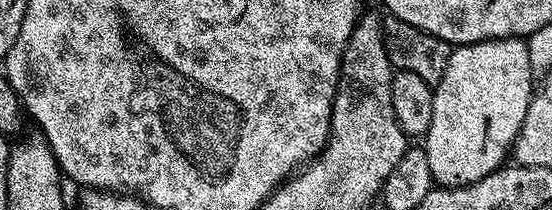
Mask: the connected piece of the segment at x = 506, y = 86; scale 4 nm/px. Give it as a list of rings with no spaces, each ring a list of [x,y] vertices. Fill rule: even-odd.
[[[505,37],[502,41],[478,41],[452,48],[444,74],[433,86],[433,119],[429,119],[429,131],[425,138],[429,171],[436,186],[456,189],[472,185],[485,179],[508,160],[509,150],[514,146],[515,137],[529,111],[533,96],[531,76],[533,70],[526,40]]]

